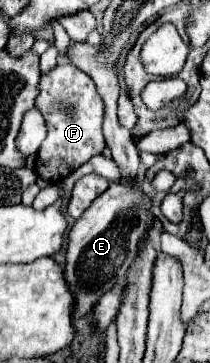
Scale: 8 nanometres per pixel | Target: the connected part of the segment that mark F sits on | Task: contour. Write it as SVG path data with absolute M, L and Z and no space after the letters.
M57 65L49 73L41 75L35 107L41 111L47 125L47 139L37 151L35 161L35 173L39 179L59 183L61 179L77 171L93 155L99 155L105 149L105 139L101 133L103 101L91 77L79 71L75 65Z

